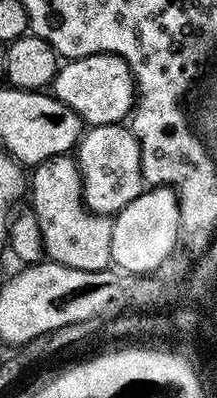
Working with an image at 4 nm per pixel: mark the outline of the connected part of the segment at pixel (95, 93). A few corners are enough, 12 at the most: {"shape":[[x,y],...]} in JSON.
{"shape":[[114,54],[63,61],[52,93],[87,127],[125,123],[136,101]]}

